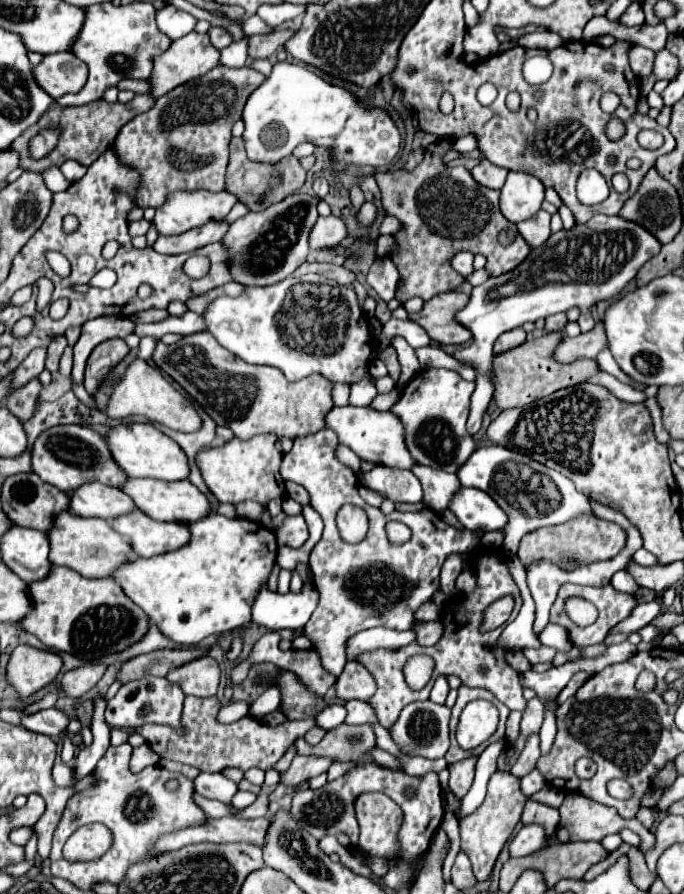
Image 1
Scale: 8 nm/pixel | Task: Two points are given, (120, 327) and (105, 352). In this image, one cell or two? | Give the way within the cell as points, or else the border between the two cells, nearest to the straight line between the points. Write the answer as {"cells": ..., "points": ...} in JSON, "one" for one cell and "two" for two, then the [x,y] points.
{"cells":"two","points":[[83,384],[85,368],[92,351],[104,341],[125,338]]}

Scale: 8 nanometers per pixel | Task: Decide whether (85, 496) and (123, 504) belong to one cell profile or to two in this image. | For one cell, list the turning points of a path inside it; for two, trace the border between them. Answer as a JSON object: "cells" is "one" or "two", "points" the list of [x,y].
{"cells":"one","points":[[104,501]]}

